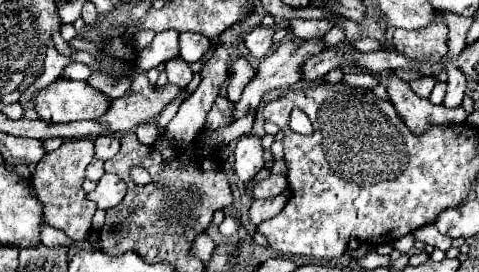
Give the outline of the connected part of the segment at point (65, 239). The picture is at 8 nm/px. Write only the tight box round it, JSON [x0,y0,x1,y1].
[42,225,74,247]

